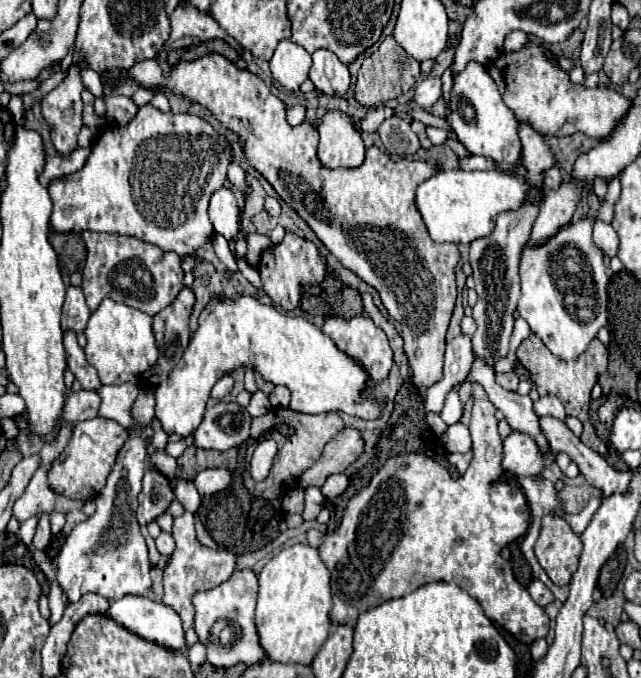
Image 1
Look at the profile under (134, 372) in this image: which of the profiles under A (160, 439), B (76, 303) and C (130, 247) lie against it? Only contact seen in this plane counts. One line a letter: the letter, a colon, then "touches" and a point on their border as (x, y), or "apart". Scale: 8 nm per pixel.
A: apart
B: touches (87, 322)
C: touches (124, 304)

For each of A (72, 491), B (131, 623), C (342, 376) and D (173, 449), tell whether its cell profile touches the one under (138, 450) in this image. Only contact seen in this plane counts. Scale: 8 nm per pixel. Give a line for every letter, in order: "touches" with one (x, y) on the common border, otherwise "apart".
A: touches (114, 464)
B: touches (129, 594)
C: touches (155, 402)
D: apart

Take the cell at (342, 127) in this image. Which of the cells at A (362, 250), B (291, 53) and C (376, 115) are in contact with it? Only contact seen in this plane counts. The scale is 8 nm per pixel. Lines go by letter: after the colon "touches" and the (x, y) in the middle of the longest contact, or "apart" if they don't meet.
A: touches (334, 168)
B: apart
C: touches (355, 128)

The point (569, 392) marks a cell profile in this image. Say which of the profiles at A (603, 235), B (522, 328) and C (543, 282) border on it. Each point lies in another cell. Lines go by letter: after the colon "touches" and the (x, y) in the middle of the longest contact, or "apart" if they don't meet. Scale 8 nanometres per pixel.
A: apart
B: touches (520, 344)
C: touches (554, 355)

